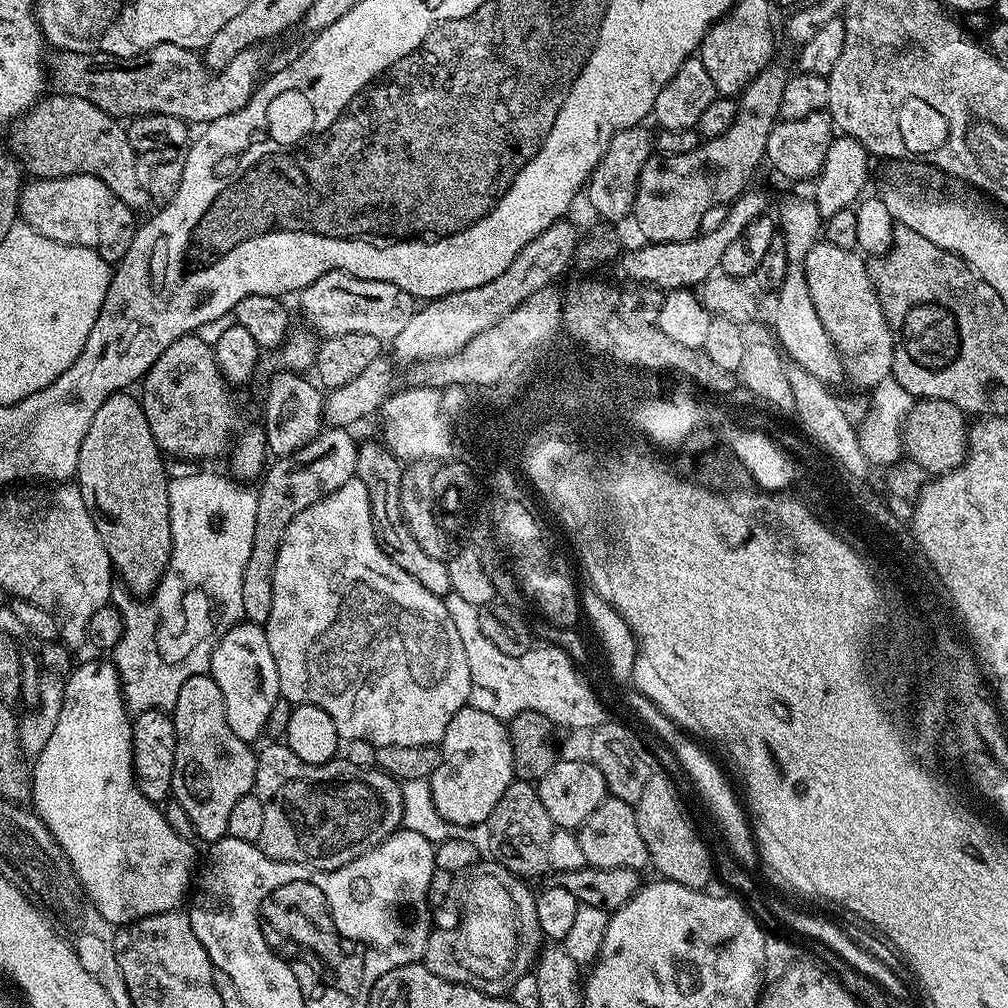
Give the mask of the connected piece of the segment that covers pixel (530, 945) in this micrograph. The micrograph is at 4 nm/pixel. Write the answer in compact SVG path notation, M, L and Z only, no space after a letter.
M485 860L485 864L473 864L463 877L465 880L464 889L460 892L460 921L453 928L437 927L429 932L422 963L430 970L430 974L438 974L438 978L446 978L455 984L465 984L488 996L504 996L511 993L512 987L523 975L530 972L537 959L542 937L533 889L528 889L524 885L527 883L521 877L497 864L495 860Z

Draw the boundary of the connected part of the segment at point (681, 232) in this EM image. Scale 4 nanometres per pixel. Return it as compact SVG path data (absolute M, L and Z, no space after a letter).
M776 67L763 68L744 87L738 97L736 117L726 134L704 140L686 154L654 154L642 166L631 215L636 216L636 228L645 241L686 242L700 235L706 210L719 204L727 206L746 191L756 167L765 163L766 138L770 138L770 130L780 119L782 90L786 90L789 73Z

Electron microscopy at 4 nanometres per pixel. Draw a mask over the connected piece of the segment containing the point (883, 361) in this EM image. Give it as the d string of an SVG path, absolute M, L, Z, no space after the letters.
M819 242L804 259L804 273L806 286L810 286L810 298L814 298L814 310L818 310L818 318L822 318L826 334L830 334L840 353L845 377L849 381L852 379L860 388L872 390L882 378L892 374L892 331L886 322L886 314L882 314L882 306L878 302L876 287L872 284L872 274L865 257L856 250L842 250L842 246Z

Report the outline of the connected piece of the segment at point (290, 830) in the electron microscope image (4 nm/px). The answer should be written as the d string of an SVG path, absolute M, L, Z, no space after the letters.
M268 742L256 758L254 794L262 802L263 825L258 846L272 860L302 864L321 872L354 862L401 827L402 784L380 770L352 765L345 758L329 764L302 762L284 742Z

